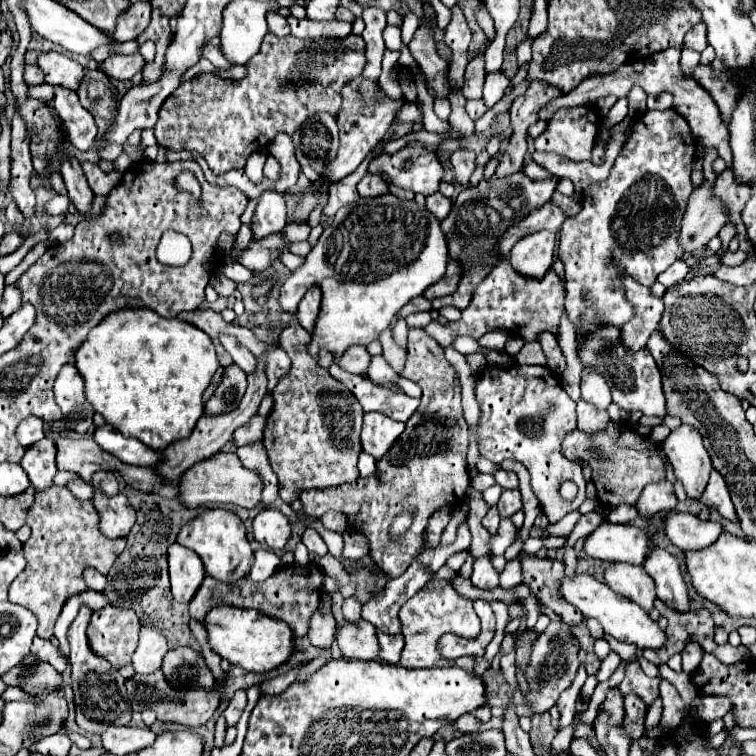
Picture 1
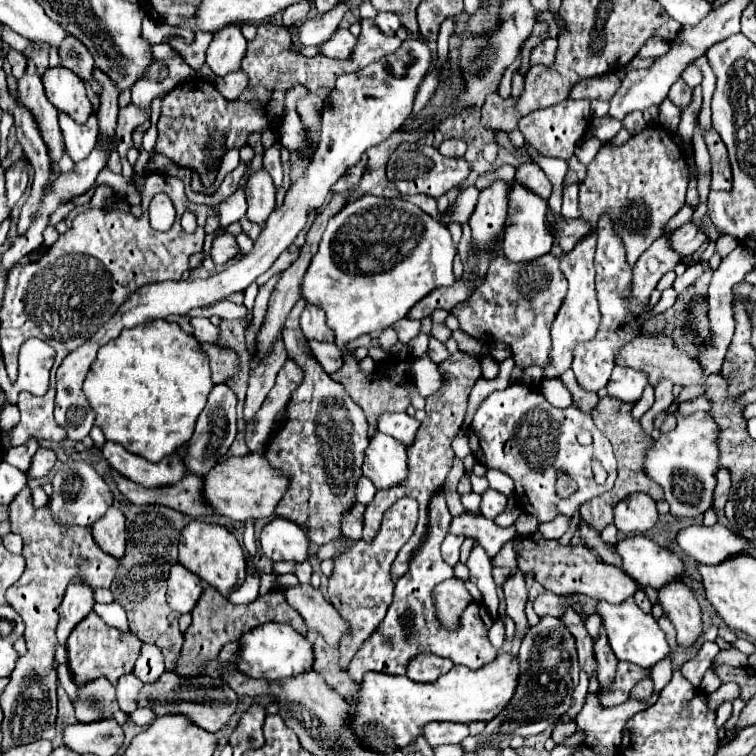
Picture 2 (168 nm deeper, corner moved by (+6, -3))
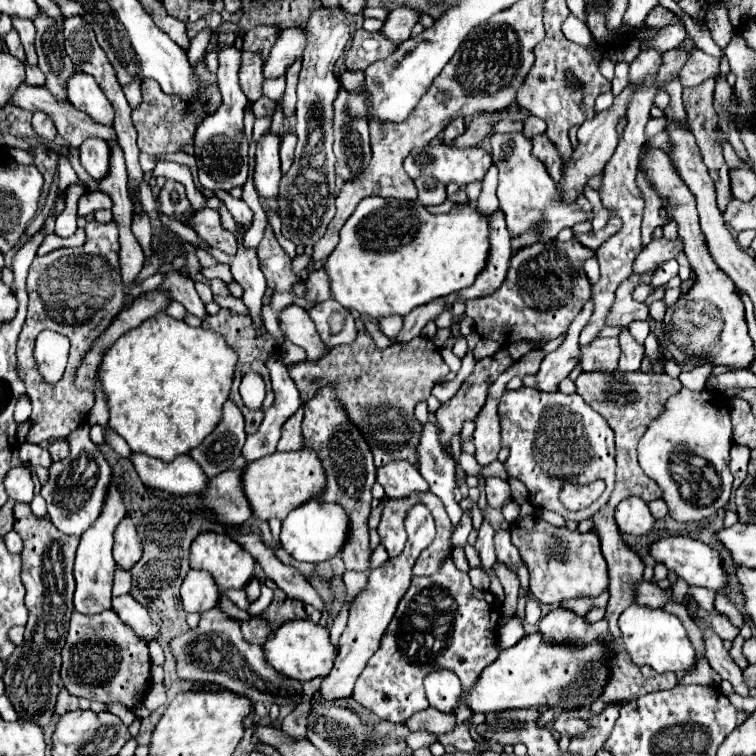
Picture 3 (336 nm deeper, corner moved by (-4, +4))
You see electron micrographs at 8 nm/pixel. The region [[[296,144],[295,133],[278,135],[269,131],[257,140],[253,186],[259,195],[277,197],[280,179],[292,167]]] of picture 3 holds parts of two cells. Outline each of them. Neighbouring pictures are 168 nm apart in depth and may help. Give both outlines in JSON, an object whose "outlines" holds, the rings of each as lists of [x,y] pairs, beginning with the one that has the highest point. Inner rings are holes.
{"outlines":[[[[271,131],[264,133],[257,140],[253,186],[258,194],[265,197],[277,197],[281,174],[281,159],[279,155],[281,135]]],[[[283,133],[283,135],[281,135],[279,155],[281,159],[281,174],[283,175],[287,174],[290,167],[292,167],[296,144],[297,137],[295,133]]]]}

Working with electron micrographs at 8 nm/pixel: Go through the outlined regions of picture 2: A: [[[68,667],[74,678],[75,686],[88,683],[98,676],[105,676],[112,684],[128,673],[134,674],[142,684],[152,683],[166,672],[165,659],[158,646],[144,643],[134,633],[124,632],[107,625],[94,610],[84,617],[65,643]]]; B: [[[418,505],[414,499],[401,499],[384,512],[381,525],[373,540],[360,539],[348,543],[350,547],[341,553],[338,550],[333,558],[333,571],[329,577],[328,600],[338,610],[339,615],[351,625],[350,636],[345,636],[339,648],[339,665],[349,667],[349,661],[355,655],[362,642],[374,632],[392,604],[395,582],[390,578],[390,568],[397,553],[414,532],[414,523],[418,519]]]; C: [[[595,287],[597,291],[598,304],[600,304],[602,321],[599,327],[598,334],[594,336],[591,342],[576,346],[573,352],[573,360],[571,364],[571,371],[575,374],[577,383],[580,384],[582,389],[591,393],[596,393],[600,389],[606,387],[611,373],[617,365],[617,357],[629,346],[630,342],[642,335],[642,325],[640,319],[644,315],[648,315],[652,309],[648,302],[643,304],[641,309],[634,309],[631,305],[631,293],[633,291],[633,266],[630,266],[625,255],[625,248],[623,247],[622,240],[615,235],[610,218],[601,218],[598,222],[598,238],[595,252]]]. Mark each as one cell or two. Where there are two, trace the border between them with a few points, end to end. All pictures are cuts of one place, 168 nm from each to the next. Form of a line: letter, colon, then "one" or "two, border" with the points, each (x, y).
A: two, border (142, 641), (138, 647), (131, 672)
B: one
C: one

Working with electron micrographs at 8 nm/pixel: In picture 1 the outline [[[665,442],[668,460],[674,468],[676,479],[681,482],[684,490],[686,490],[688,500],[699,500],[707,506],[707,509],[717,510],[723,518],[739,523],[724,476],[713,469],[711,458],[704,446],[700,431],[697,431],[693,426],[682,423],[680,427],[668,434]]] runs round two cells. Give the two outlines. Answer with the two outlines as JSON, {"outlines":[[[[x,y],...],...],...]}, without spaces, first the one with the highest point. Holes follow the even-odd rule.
{"outlines":[[[[682,423],[668,434],[665,442],[668,460],[688,500],[700,500],[713,469],[700,431]]],[[[712,469],[708,485],[699,501],[707,509],[717,510],[723,518],[739,523],[724,476],[716,469]]]]}

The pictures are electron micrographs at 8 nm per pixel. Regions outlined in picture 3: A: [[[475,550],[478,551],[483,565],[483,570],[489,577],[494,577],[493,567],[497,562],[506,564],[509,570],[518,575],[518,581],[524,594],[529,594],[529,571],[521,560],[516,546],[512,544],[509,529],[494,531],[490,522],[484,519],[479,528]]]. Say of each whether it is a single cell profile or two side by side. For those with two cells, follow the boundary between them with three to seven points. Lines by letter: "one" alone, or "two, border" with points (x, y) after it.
A: two, border (495, 532), (492, 538), (494, 542), (494, 555), (497, 560)

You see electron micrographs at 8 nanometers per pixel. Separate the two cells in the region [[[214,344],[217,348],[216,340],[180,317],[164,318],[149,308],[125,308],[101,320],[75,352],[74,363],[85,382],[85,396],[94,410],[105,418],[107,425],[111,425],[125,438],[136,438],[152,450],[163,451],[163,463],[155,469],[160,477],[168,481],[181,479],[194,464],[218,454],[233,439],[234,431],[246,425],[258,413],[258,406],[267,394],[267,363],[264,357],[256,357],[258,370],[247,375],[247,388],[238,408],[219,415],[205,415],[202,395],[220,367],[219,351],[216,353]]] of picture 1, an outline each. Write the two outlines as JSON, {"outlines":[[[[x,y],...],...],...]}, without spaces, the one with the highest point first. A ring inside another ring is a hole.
{"outlines":[[[[125,308],[125,310],[109,314],[107,319],[101,320],[100,324],[90,330],[86,341],[75,352],[74,363],[85,382],[85,396],[88,397],[89,403],[92,403],[94,410],[105,418],[107,425],[111,425],[113,429],[122,433],[122,436],[125,436],[125,438],[136,438],[136,440],[140,440],[141,444],[145,444],[152,448],[152,450],[163,451],[172,442],[188,438],[192,434],[193,428],[196,427],[198,419],[205,415],[205,402],[202,400],[202,395],[205,392],[204,390],[211,384],[211,381],[213,381],[214,373],[220,367],[218,360],[219,351],[216,353],[214,344],[217,348],[216,340],[209,338],[208,335],[205,335],[204,332],[196,328],[194,324],[187,323],[185,320],[180,319],[180,317],[164,318],[158,315],[157,312],[149,310],[149,308]]],[[[256,357],[256,368],[258,369],[257,371],[252,372],[251,375],[247,375],[247,388],[242,397],[242,401],[238,403],[238,408],[235,408],[233,412],[214,416],[202,415],[188,438],[176,440],[176,442],[172,442],[172,444],[169,444],[168,447],[163,450],[163,463],[155,467],[160,477],[164,477],[164,479],[168,481],[181,479],[181,476],[185,474],[189,468],[192,468],[194,464],[218,454],[218,452],[223,449],[223,446],[225,446],[229,440],[233,439],[234,431],[236,431],[238,427],[246,425],[248,420],[251,420],[252,416],[258,413],[258,406],[260,406],[263,400],[262,398],[267,394],[267,363],[265,363],[264,357]]]]}

